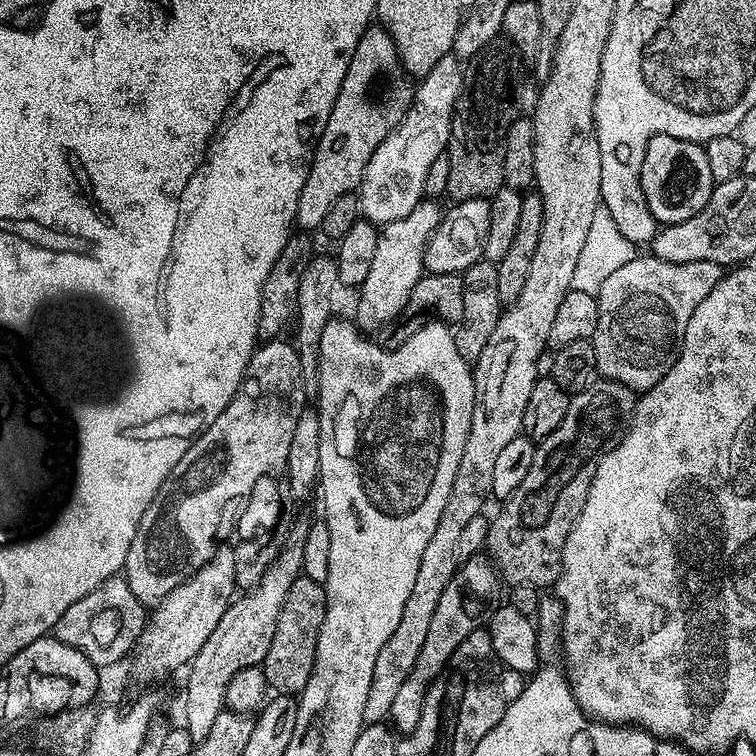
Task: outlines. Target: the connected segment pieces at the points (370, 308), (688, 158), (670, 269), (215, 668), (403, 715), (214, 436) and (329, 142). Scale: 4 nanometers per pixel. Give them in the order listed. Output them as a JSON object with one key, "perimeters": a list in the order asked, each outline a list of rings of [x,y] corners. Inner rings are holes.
{"perimeters":[[[[435,199],[421,200],[406,218],[398,218],[394,222],[383,225],[379,229],[378,247],[374,249],[374,258],[370,262],[370,271],[366,273],[366,282],[358,289],[360,301],[356,304],[354,323],[365,333],[372,334],[395,321],[410,298],[410,290],[425,275],[424,251],[427,242],[434,234],[442,219],[442,211]],[[373,331],[373,332],[372,332]]],[[[658,134],[650,138],[646,146],[646,158],[642,158],[640,195],[642,202],[650,206],[650,214],[654,214],[661,225],[677,224],[686,222],[686,218],[694,218],[698,210],[708,205],[713,187],[703,143],[674,138],[670,134]]],[[[651,254],[637,255],[634,260],[626,262],[624,266],[610,274],[599,290],[596,296],[598,302],[598,326],[594,330],[591,342],[594,346],[594,358],[596,359],[596,371],[603,379],[617,380],[622,382],[625,386],[632,389],[637,394],[643,394],[648,389],[653,388],[660,379],[670,370],[670,366],[674,366],[674,362],[680,357],[680,347],[684,341],[686,334],[686,326],[690,326],[690,314],[694,314],[694,306],[698,306],[698,302],[702,302],[702,298],[706,298],[706,294],[710,294],[710,290],[714,290],[714,286],[719,282],[722,275],[721,265],[714,262],[682,262],[675,264],[674,262],[666,262],[659,260],[657,256]]],[[[296,522],[289,530],[289,536],[281,548],[281,552],[273,560],[263,574],[260,583],[237,595],[229,604],[226,614],[214,626],[214,634],[202,642],[202,650],[187,665],[188,685],[184,688],[184,720],[193,741],[199,742],[209,734],[215,718],[225,709],[226,686],[230,686],[230,678],[238,674],[238,670],[246,670],[263,665],[266,650],[270,650],[270,638],[274,638],[274,626],[278,626],[278,614],[282,610],[282,602],[286,602],[286,590],[303,573],[302,542],[306,542],[308,524]]],[[[487,555],[471,556],[457,567],[454,578],[450,578],[446,590],[442,590],[442,599],[438,602],[438,607],[434,609],[434,615],[430,621],[428,633],[426,633],[426,642],[422,642],[422,654],[418,654],[418,662],[414,670],[410,670],[410,678],[402,682],[398,690],[398,698],[394,698],[390,724],[397,733],[407,734],[414,730],[414,726],[418,726],[424,695],[427,694],[436,675],[448,663],[454,650],[458,650],[462,641],[476,629],[479,621],[476,619],[480,615],[481,617],[485,615],[489,607],[488,600],[495,598],[496,587],[499,584],[502,584],[501,577],[496,571],[496,565]],[[484,607],[486,607],[485,612]]],[[[268,338],[257,347],[252,353],[248,368],[244,372],[244,380],[240,383],[240,389],[236,391],[236,396],[230,402],[230,406],[226,406],[226,410],[222,410],[222,414],[218,414],[218,418],[214,418],[214,422],[210,422],[210,426],[205,428],[199,436],[195,437],[188,444],[186,454],[182,454],[182,458],[178,462],[178,466],[174,466],[174,470],[170,470],[170,474],[162,482],[162,486],[158,490],[158,494],[154,498],[154,502],[150,502],[150,506],[146,510],[146,514],[142,514],[142,522],[138,522],[138,530],[134,534],[134,542],[130,542],[130,550],[126,554],[126,562],[122,569],[122,575],[128,581],[130,590],[134,590],[134,598],[138,598],[138,602],[142,602],[145,606],[155,606],[161,604],[162,601],[170,595],[174,589],[182,582],[186,582],[194,575],[199,568],[206,566],[212,562],[212,556],[218,550],[216,544],[216,535],[220,532],[220,523],[224,520],[224,511],[231,506],[235,500],[243,501],[245,497],[251,494],[251,487],[258,478],[269,474],[273,471],[276,460],[278,465],[284,466],[287,462],[287,450],[290,449],[291,434],[294,433],[294,426],[297,416],[306,408],[306,397],[304,395],[304,379],[300,376],[300,363],[298,362],[298,354],[296,353],[295,343],[284,341],[284,338]]],[[[369,26],[362,34],[354,54],[350,58],[350,66],[346,70],[346,78],[342,78],[342,86],[338,90],[338,98],[328,115],[326,126],[320,139],[316,142],[316,151],[312,154],[310,174],[306,174],[306,183],[302,185],[302,194],[298,194],[298,210],[295,223],[304,228],[319,229],[322,218],[326,218],[330,206],[338,202],[338,198],[355,193],[364,177],[366,162],[378,150],[378,146],[402,122],[402,118],[412,105],[413,81],[400,65],[400,55],[386,29]]]]}

